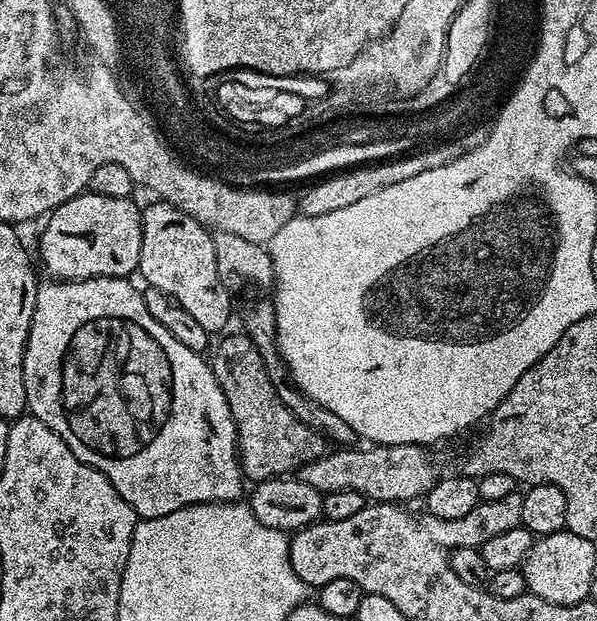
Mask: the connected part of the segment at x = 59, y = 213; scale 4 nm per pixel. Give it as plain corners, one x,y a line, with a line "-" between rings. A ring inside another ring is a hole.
85,191
52,210
40,233
40,261
48,272
45,274
58,281
81,281
87,277
127,278
132,275
128,273
135,274
140,267
142,251
142,209
134,202
132,197
110,199
106,195

